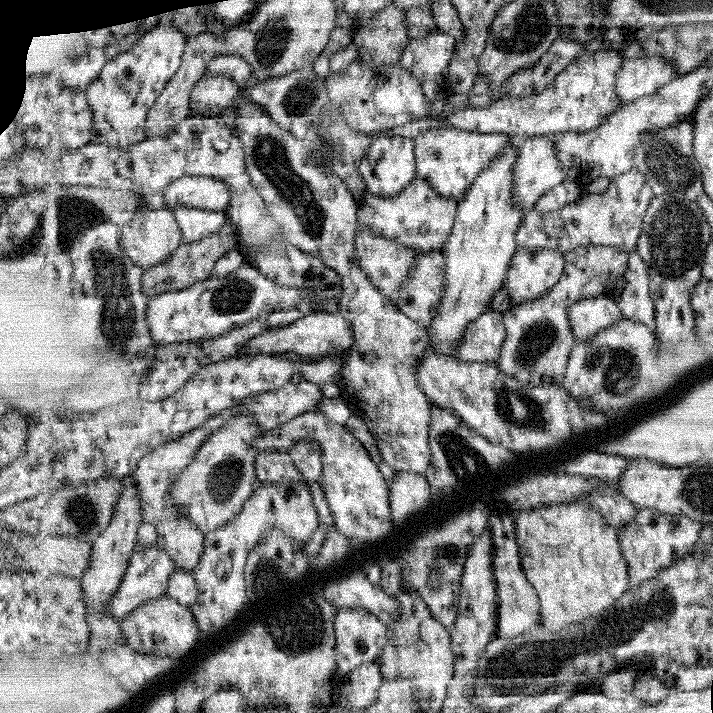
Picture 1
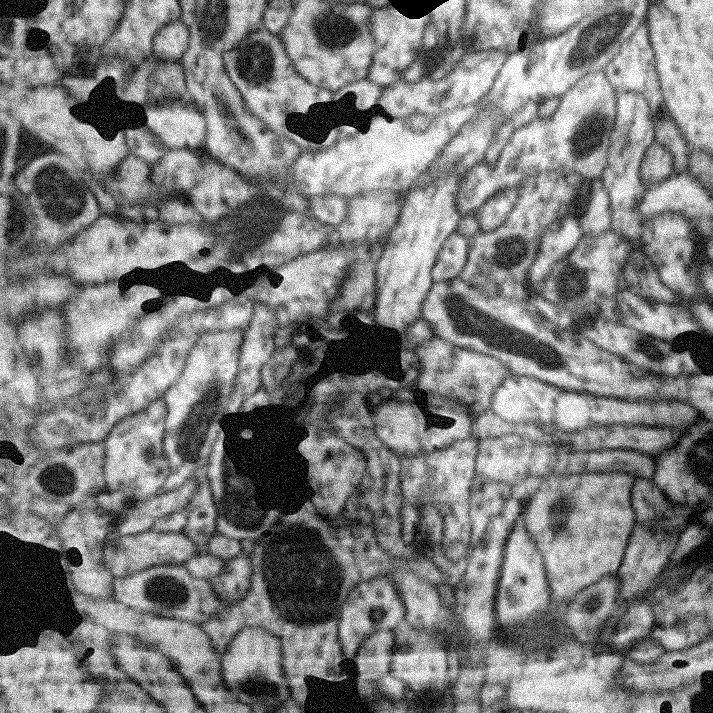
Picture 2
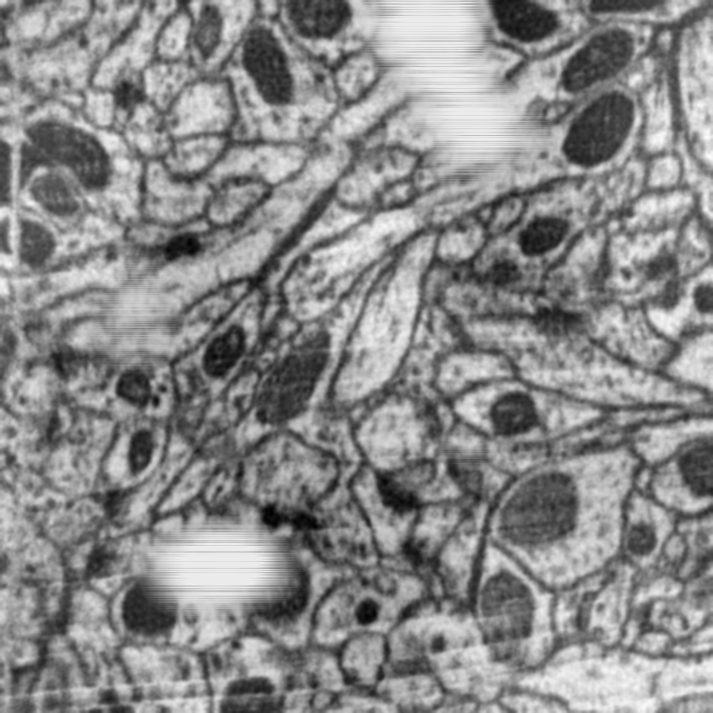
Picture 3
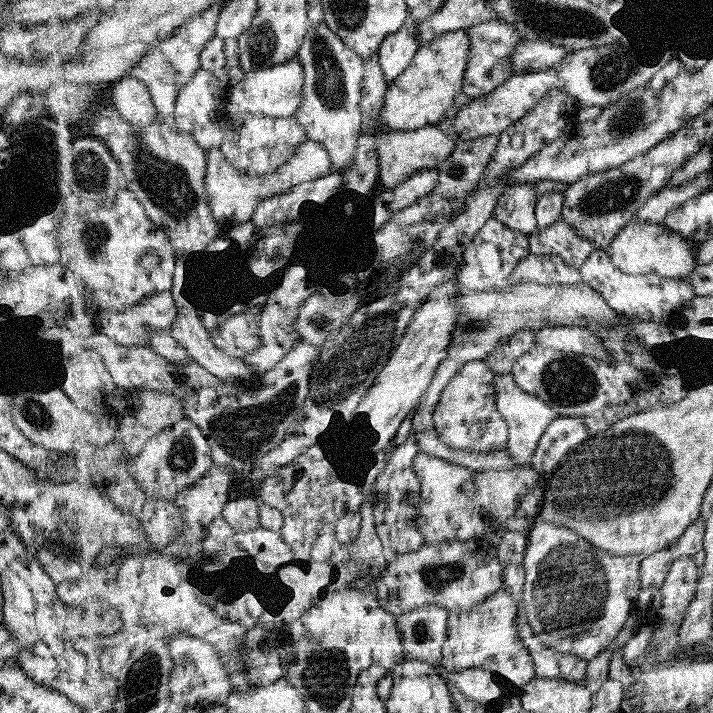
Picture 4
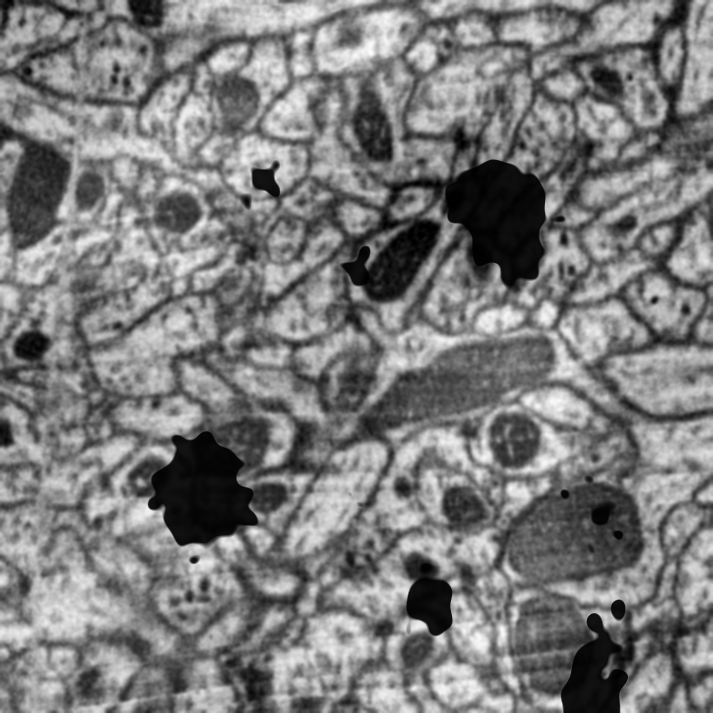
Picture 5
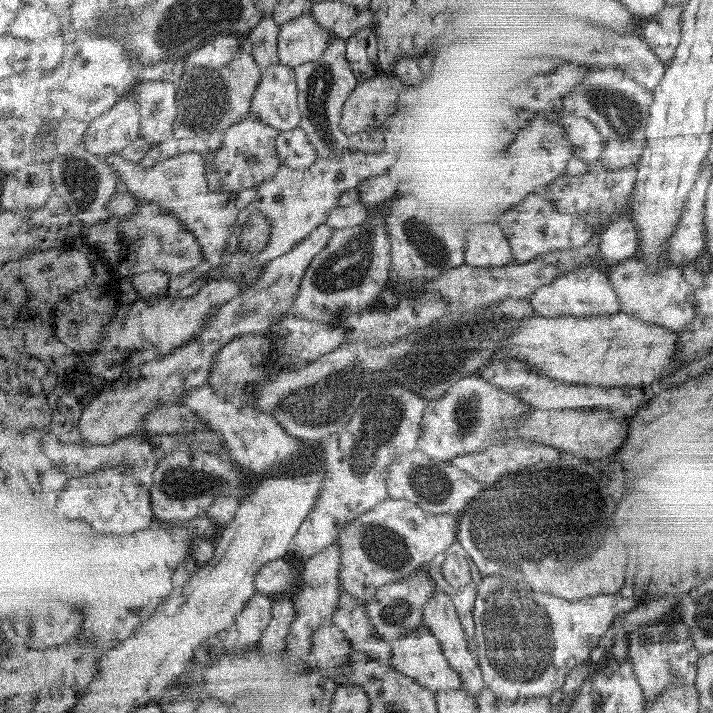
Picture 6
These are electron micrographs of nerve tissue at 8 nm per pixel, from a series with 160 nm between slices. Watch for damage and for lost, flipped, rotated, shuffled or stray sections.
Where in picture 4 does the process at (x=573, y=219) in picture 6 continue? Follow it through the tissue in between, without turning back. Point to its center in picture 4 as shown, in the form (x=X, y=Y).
(x=564, y=240)

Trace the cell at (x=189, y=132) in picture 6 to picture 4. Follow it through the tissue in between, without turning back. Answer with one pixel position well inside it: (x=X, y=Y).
(x=284, y=19)

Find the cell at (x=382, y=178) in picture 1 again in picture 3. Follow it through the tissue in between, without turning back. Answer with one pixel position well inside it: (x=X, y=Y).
(x=361, y=72)

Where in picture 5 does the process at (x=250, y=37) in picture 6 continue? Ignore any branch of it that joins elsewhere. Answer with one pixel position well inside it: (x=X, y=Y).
(x=302, y=62)

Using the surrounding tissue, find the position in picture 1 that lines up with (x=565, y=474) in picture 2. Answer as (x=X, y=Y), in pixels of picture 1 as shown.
(x=544, y=500)

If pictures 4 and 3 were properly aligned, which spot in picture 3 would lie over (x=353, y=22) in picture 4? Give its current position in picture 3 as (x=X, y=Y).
(x=306, y=28)

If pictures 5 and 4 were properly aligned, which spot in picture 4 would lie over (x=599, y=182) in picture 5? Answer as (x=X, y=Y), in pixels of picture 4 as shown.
(x=606, y=139)

